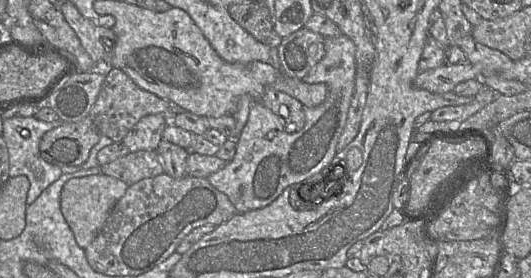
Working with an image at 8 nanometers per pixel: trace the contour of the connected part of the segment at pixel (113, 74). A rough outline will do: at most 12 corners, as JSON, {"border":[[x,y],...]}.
{"border":[[108,67],[89,117],[113,142],[171,103]]}

